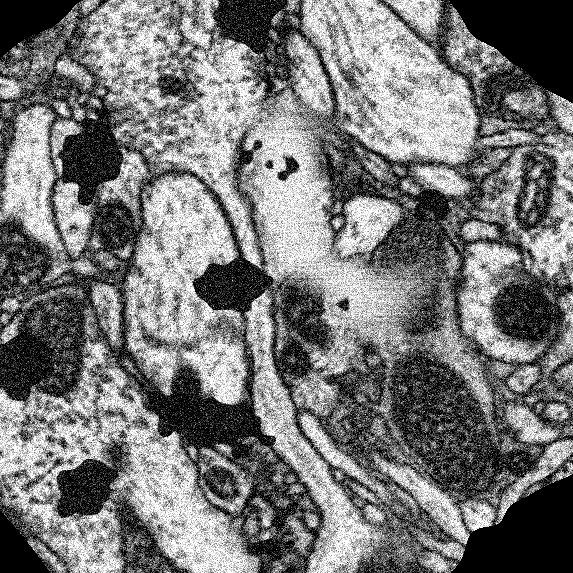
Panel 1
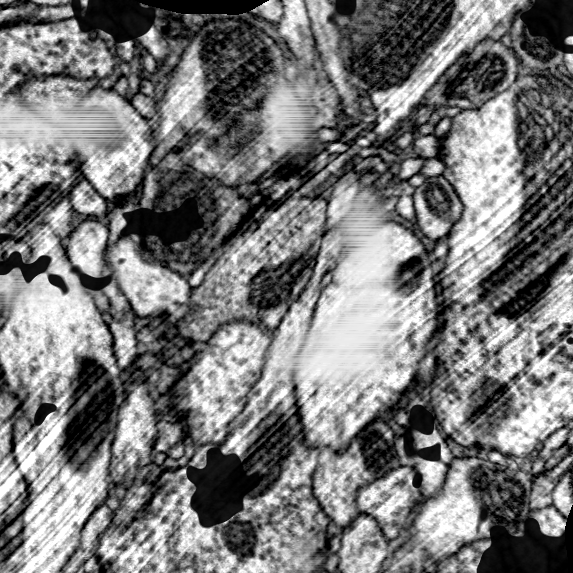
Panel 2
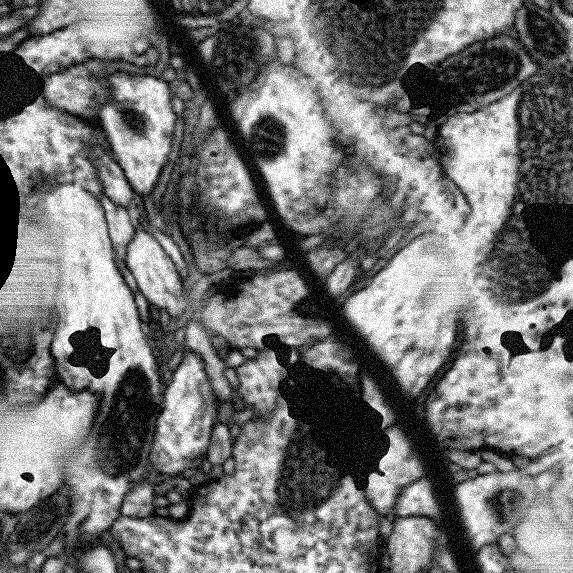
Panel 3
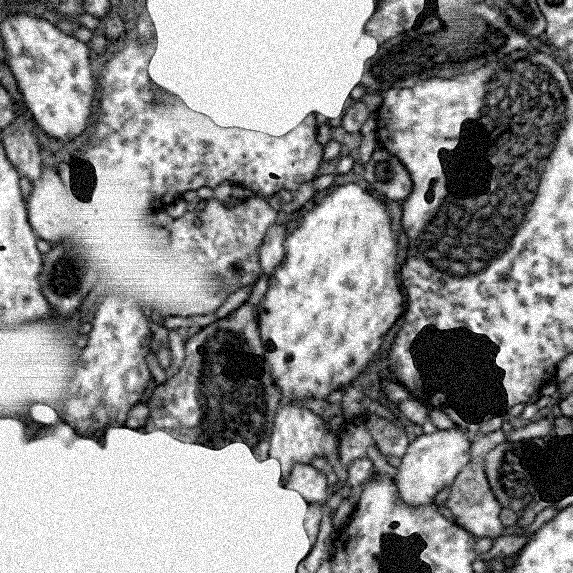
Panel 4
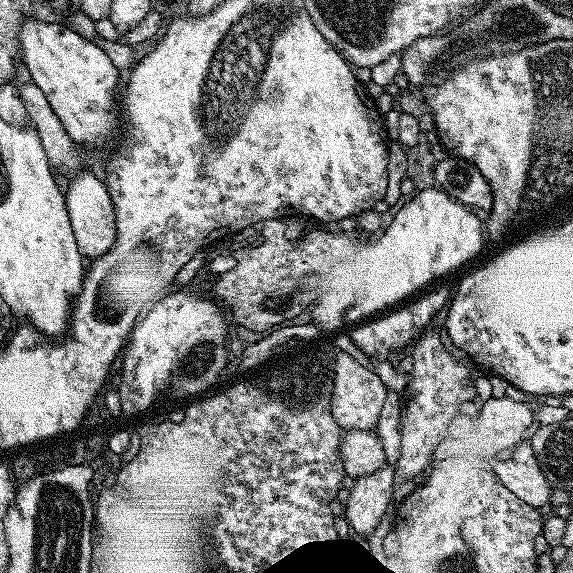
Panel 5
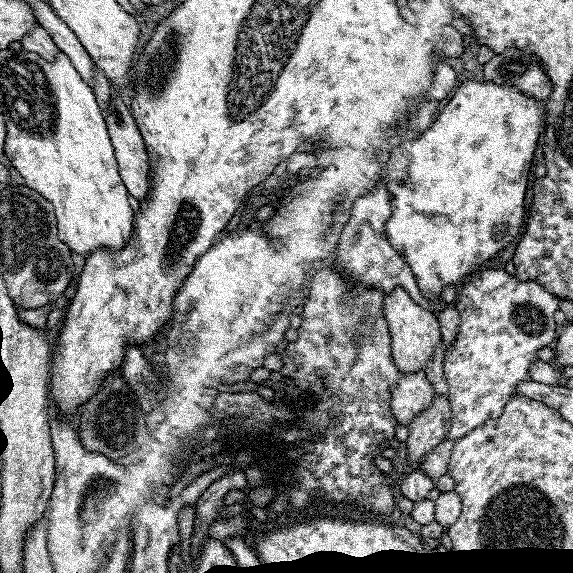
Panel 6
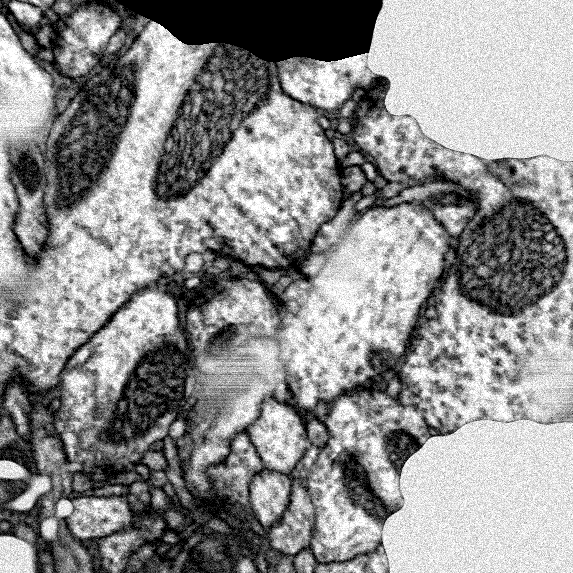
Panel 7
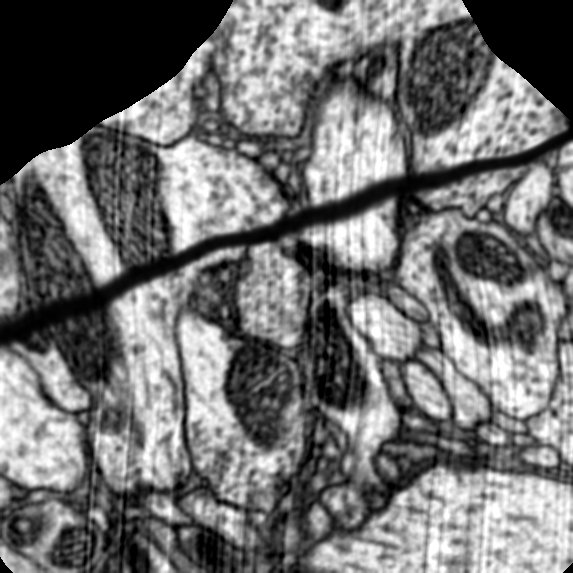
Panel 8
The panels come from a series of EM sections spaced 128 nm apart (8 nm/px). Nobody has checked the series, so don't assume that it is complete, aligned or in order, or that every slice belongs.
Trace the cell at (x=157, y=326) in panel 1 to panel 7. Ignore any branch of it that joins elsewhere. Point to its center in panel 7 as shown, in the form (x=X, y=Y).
(x=367, y=298)

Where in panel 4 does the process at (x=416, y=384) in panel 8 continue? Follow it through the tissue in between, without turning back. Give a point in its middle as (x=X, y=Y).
(x=305, y=483)

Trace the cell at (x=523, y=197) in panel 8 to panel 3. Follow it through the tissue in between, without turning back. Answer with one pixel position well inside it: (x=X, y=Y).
(x=474, y=522)

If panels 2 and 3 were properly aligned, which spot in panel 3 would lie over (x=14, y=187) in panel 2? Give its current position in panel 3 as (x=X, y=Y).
(x=63, y=187)

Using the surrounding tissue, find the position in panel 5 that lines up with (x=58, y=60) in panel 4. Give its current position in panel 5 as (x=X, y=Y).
(x=95, y=83)

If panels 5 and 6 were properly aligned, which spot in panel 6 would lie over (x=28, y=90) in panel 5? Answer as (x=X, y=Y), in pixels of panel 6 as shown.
(x=72, y=44)

